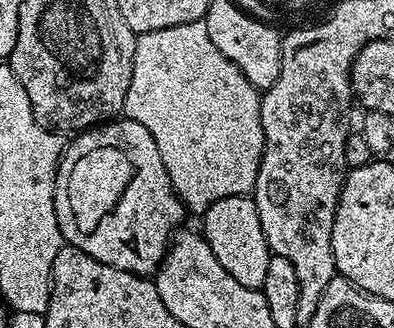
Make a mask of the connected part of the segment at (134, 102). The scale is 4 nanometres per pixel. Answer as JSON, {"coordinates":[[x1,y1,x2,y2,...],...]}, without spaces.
{"coordinates":[[204,20,163,27,138,36,131,87,127,87,123,113,128,120,143,123,143,127,151,131,173,189,190,214,204,215,211,203,219,199,252,194,265,150,261,93,247,83,243,71,239,71,239,67,235,67,235,63,231,63,215,43,211,43]]}

